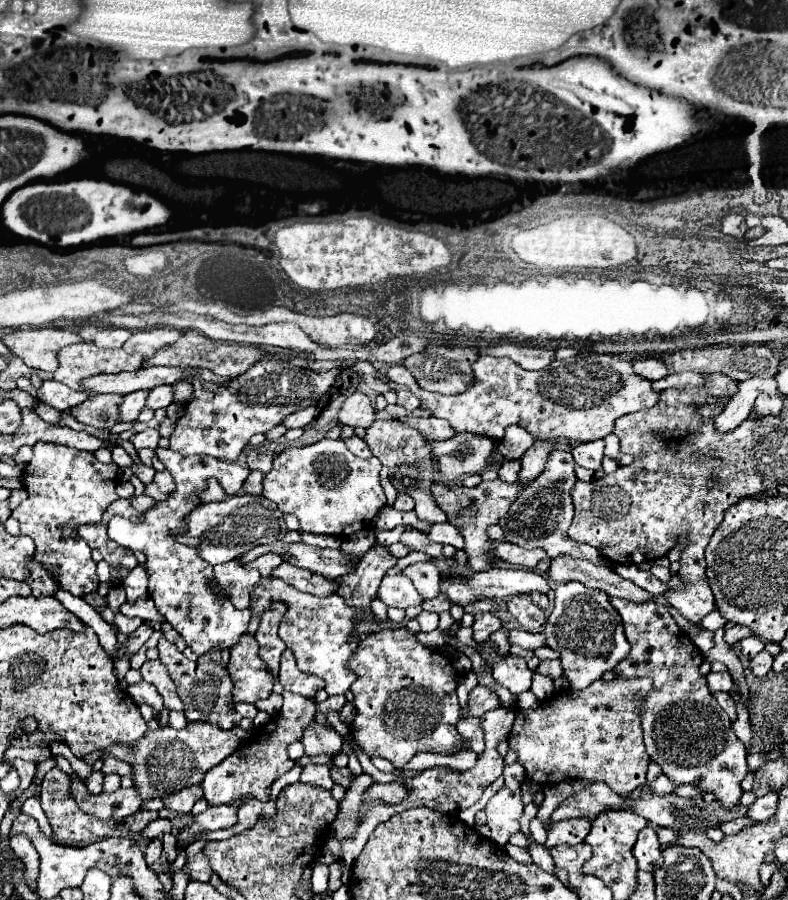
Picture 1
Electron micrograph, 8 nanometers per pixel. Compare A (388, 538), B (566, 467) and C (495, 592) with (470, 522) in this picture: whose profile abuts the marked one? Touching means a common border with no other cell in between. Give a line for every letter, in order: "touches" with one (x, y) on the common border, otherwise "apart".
A: apart
B: touches (511, 504)
C: touches (483, 570)

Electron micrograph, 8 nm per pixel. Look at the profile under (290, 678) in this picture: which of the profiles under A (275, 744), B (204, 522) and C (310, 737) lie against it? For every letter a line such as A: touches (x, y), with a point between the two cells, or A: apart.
A: touches (298, 694)
B: apart
C: apart

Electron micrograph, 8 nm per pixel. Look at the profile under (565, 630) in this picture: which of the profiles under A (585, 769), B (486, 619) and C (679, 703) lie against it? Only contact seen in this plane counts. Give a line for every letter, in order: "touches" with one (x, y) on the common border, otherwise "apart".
A: touches (585, 687)
B: apart
C: touches (623, 631)

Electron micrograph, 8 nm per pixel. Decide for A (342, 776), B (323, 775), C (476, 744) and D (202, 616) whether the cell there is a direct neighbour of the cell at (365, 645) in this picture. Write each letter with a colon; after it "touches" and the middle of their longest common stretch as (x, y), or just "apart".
A: apart
B: apart
C: touches (459, 733)
D: apart

